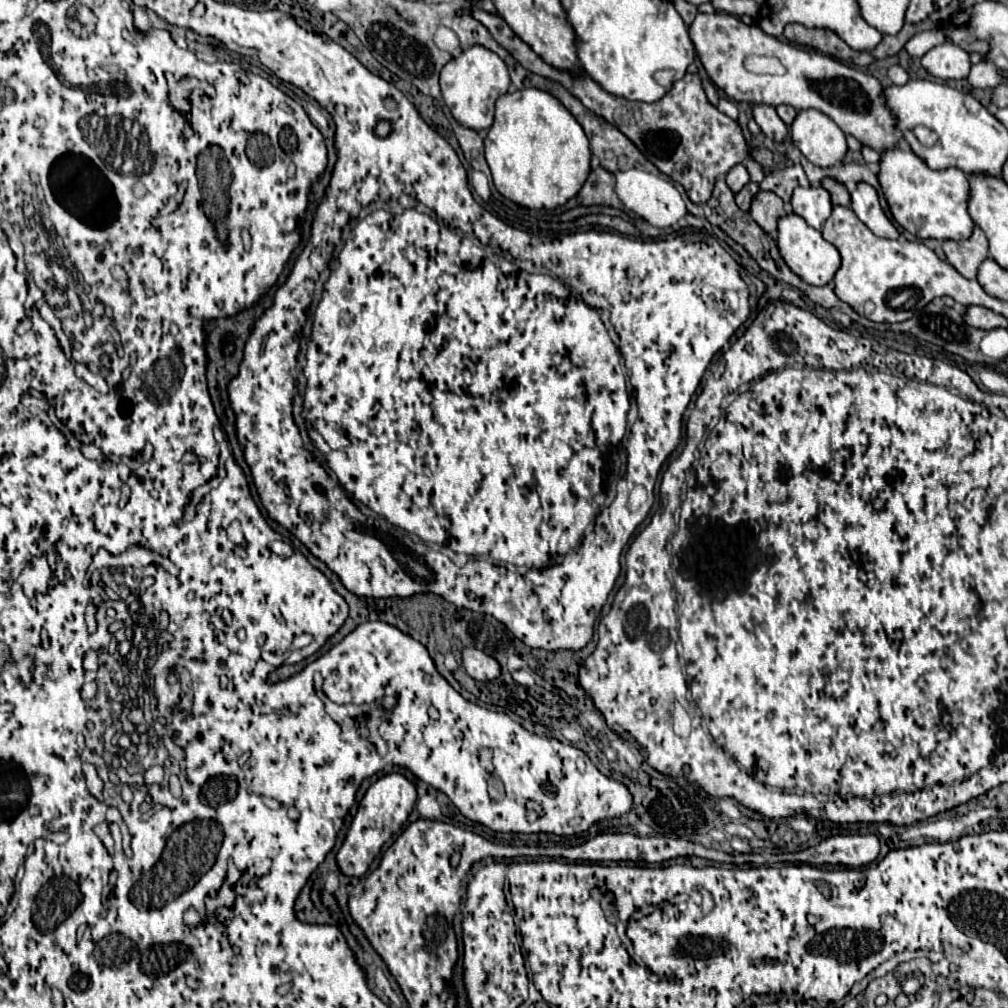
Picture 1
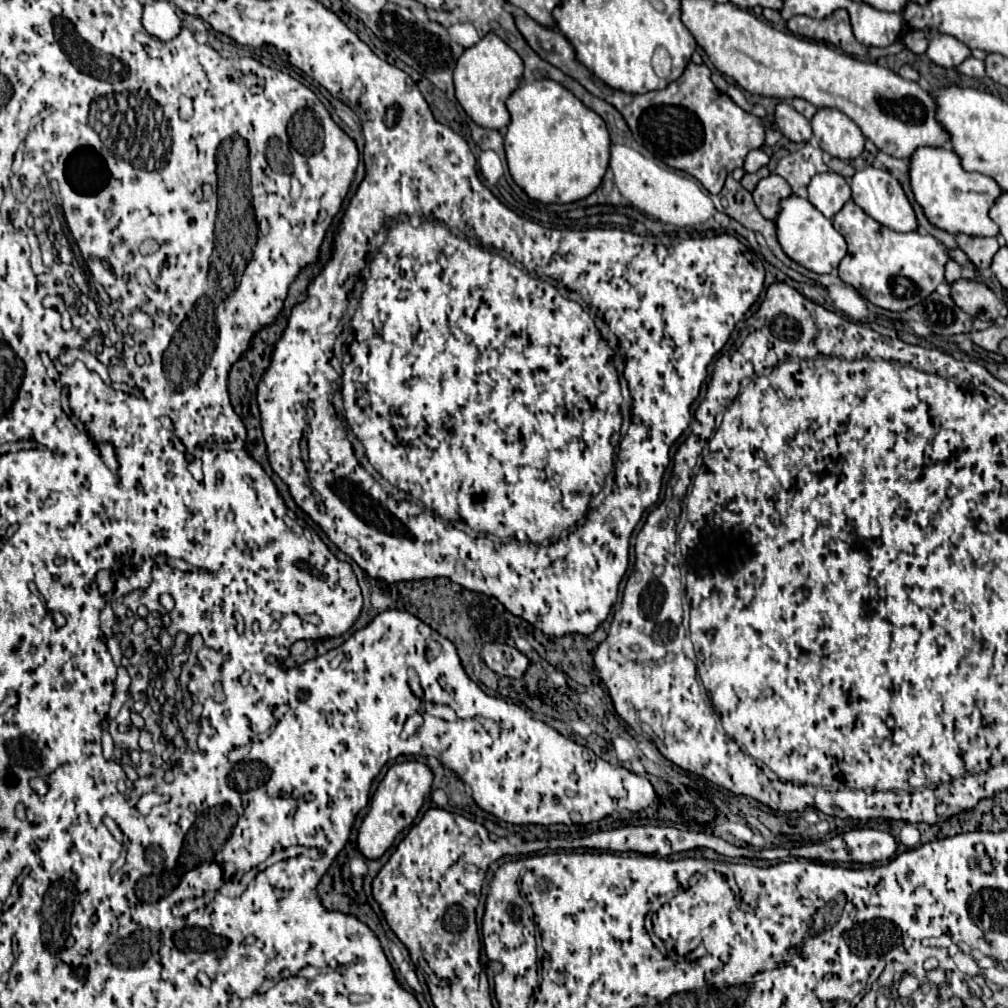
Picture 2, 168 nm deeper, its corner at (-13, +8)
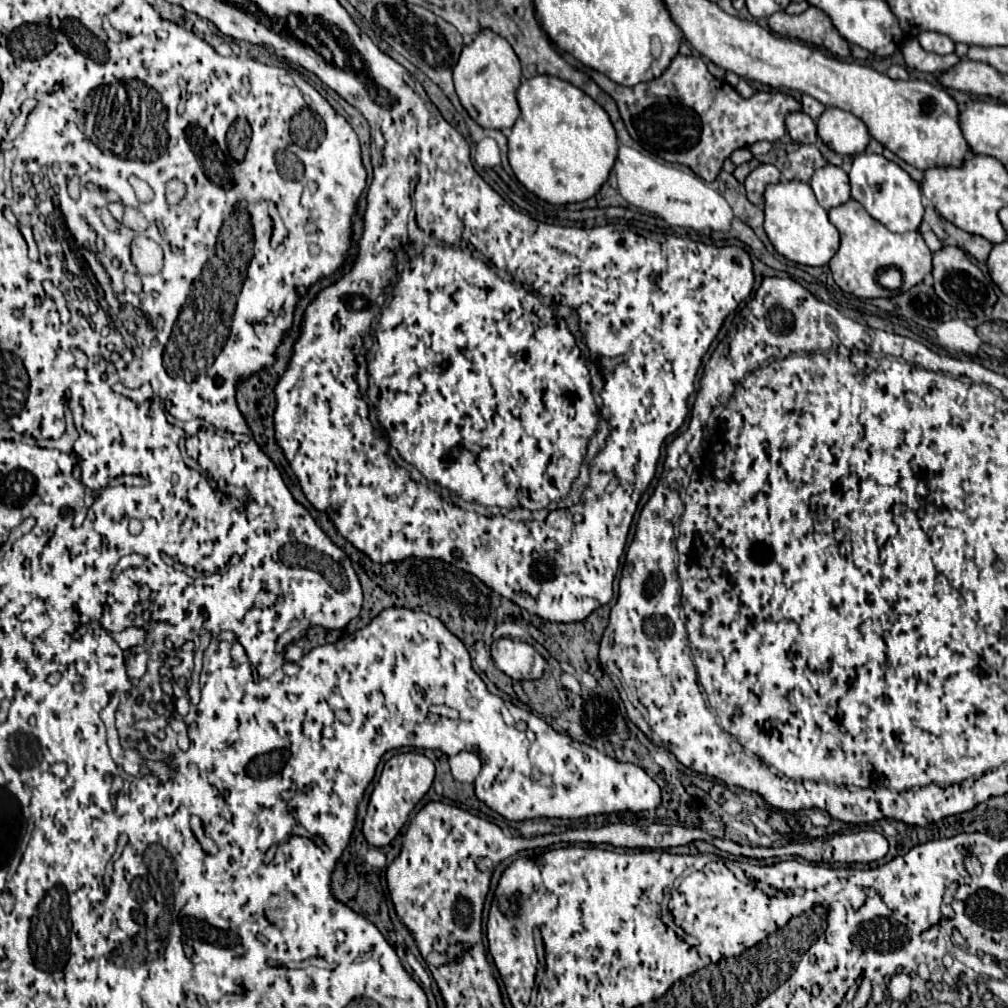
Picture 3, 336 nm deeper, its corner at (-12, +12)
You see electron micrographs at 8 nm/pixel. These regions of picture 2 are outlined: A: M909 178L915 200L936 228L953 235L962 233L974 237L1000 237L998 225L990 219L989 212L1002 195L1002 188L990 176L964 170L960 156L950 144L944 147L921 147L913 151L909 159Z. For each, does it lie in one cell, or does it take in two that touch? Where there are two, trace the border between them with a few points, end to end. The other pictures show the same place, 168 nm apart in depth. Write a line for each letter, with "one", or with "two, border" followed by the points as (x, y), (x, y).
A: one

